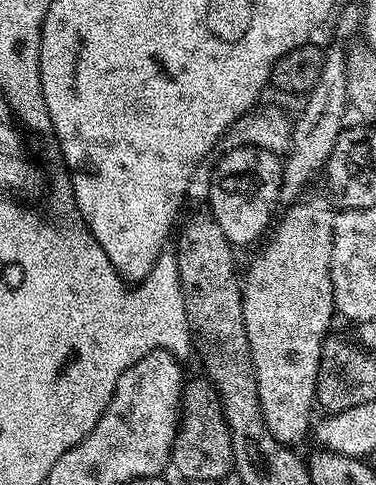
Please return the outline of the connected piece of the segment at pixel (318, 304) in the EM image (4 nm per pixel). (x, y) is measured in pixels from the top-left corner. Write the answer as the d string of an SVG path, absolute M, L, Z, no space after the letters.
M302 195L300 198L292 201L288 205L289 208L285 212L285 217L281 221L276 221L275 227L272 229L273 241L270 242L269 248L265 248L258 254L257 258L250 264L249 273L244 273L243 287L241 289L241 301L243 302L243 326L247 334L247 342L249 343L249 356L253 359L253 377L257 379L257 397L261 403L261 413L263 414L263 422L267 422L267 430L271 430L271 434L275 434L278 444L286 446L298 446L305 440L305 435L310 435L313 420L313 408L315 409L315 401L317 398L317 375L319 374L319 362L321 361L321 347L325 341L325 337L330 335L331 328L329 323L335 320L335 309L333 306L333 287L331 286L331 250L333 249L333 218L334 209L329 209L331 200L328 195L309 196Z

